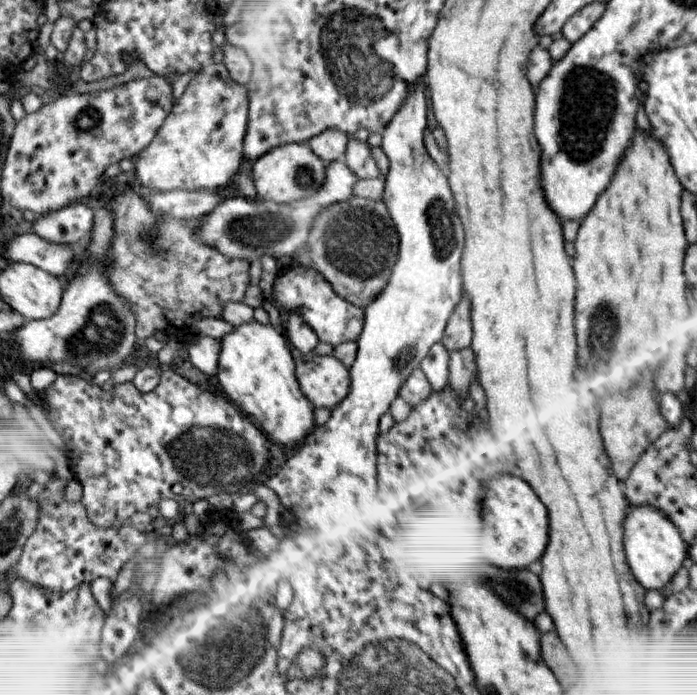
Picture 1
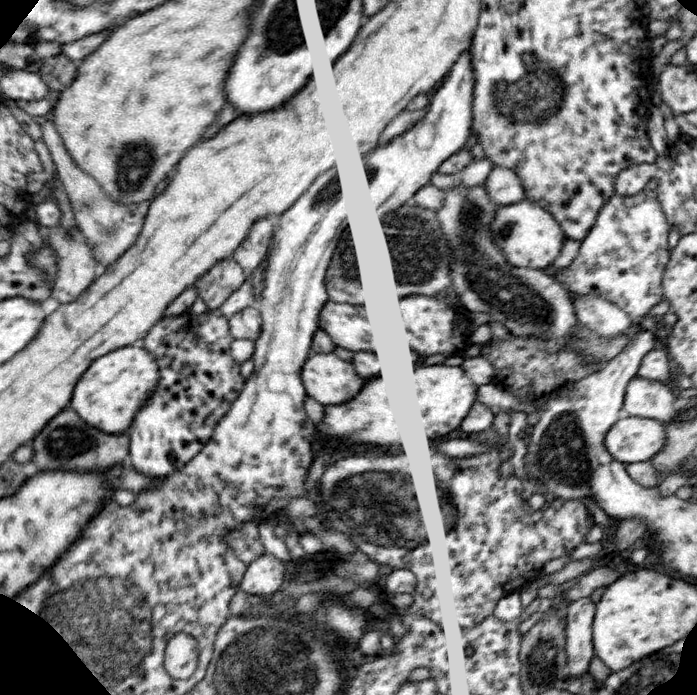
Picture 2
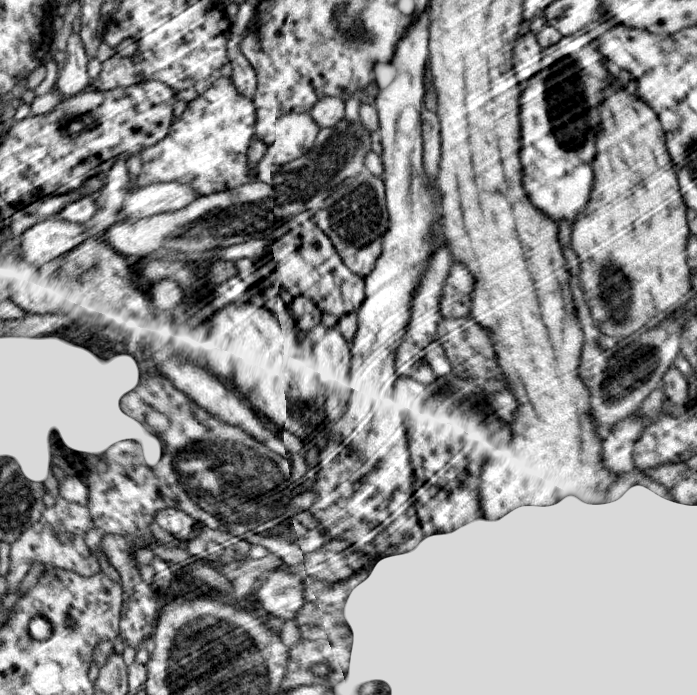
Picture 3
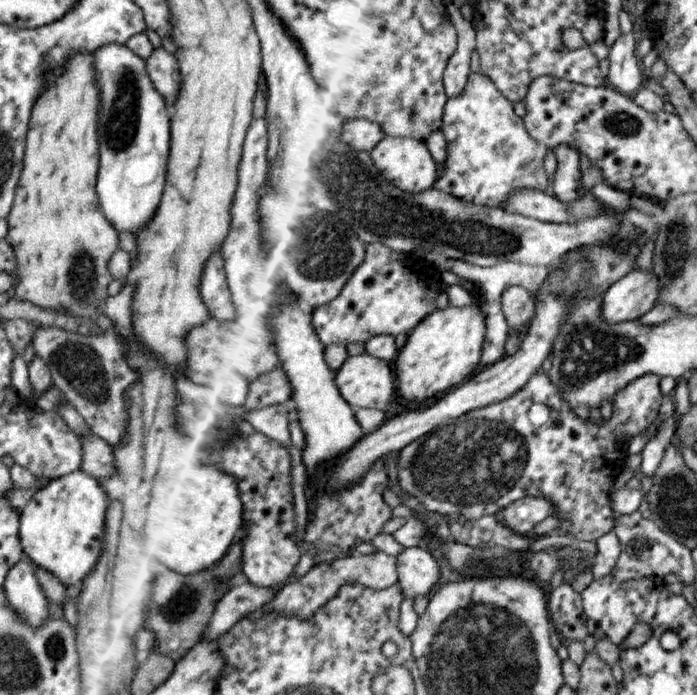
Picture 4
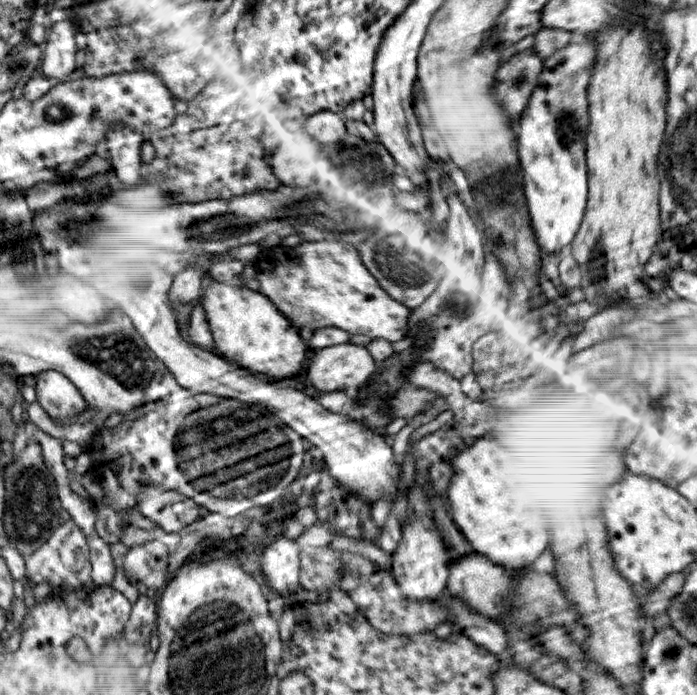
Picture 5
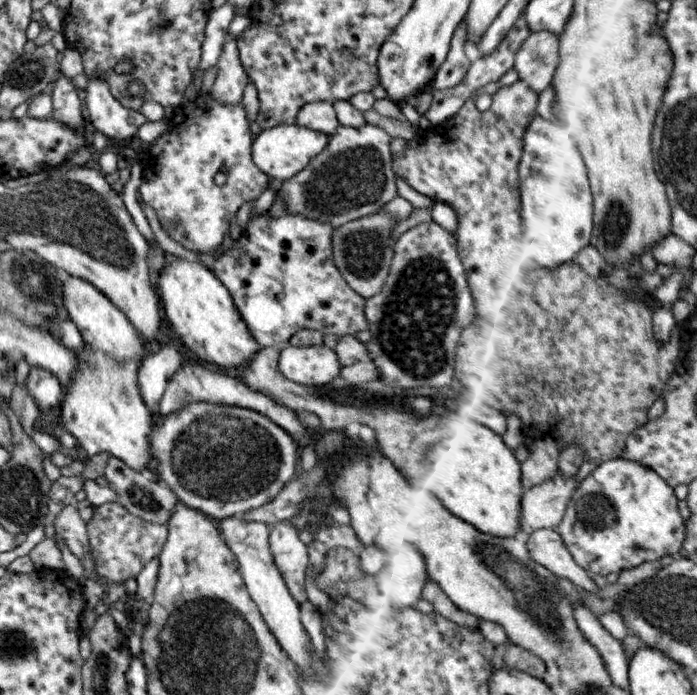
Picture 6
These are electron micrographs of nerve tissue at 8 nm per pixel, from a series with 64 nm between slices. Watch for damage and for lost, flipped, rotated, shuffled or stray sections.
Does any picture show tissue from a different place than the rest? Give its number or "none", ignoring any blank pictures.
none

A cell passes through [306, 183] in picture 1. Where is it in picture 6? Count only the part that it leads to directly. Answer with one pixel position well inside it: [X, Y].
[282, 152]

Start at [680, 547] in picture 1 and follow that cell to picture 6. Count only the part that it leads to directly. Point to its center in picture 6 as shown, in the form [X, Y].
[626, 517]

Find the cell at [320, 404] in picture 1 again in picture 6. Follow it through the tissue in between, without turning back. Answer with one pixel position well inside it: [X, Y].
[313, 365]

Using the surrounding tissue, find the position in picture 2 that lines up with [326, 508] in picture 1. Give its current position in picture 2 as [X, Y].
[249, 478]

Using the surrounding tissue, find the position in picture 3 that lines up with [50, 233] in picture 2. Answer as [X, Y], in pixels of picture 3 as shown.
[671, 415]

